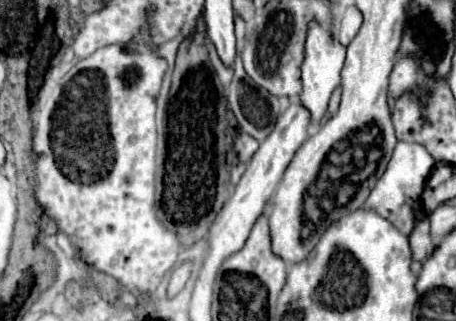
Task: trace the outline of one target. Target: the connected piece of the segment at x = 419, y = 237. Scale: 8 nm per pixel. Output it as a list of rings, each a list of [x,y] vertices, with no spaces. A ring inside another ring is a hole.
[[[420,219],[414,227],[414,231],[408,235],[410,241],[410,249],[412,249],[412,257],[416,261],[424,261],[428,259],[428,255],[432,255],[434,251],[434,243],[430,239],[430,227],[428,227],[428,219]]]

